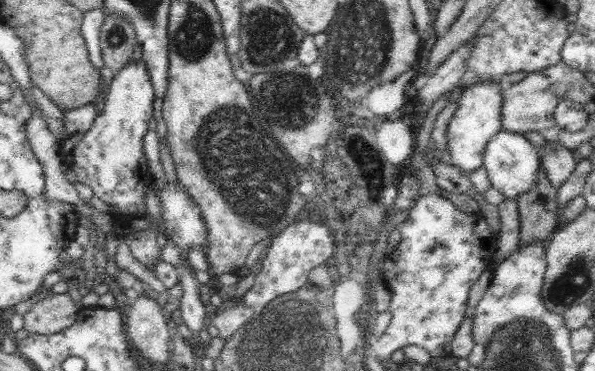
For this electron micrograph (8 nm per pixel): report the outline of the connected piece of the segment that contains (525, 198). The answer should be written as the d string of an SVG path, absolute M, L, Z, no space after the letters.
M539 167L537 173L537 183L540 187L535 187L527 193L517 197L518 212L520 219L520 241L522 243L545 243L554 232L558 211L558 190L550 187L545 172L545 167Z

